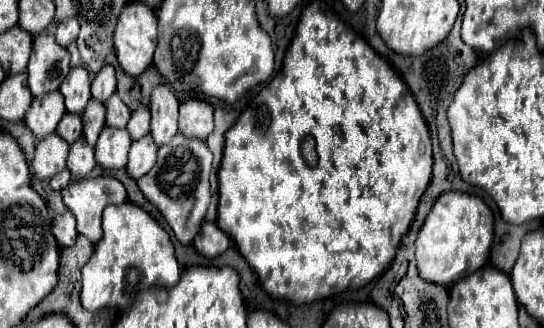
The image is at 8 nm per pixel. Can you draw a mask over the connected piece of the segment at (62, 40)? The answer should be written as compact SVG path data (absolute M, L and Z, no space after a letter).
M76 17L66 19L66 21L62 21L62 23L56 27L56 41L58 41L62 47L68 47L72 41L76 41L78 31L80 31L78 19L76 19Z

